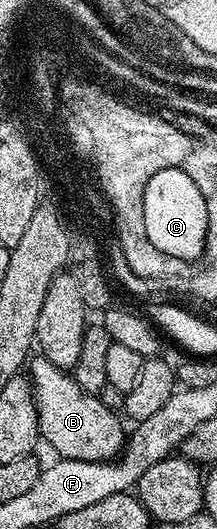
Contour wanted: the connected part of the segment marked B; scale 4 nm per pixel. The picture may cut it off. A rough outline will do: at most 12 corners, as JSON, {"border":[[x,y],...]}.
{"border":[[49,359],[26,375],[40,439],[61,459],[107,463],[121,416]]}

